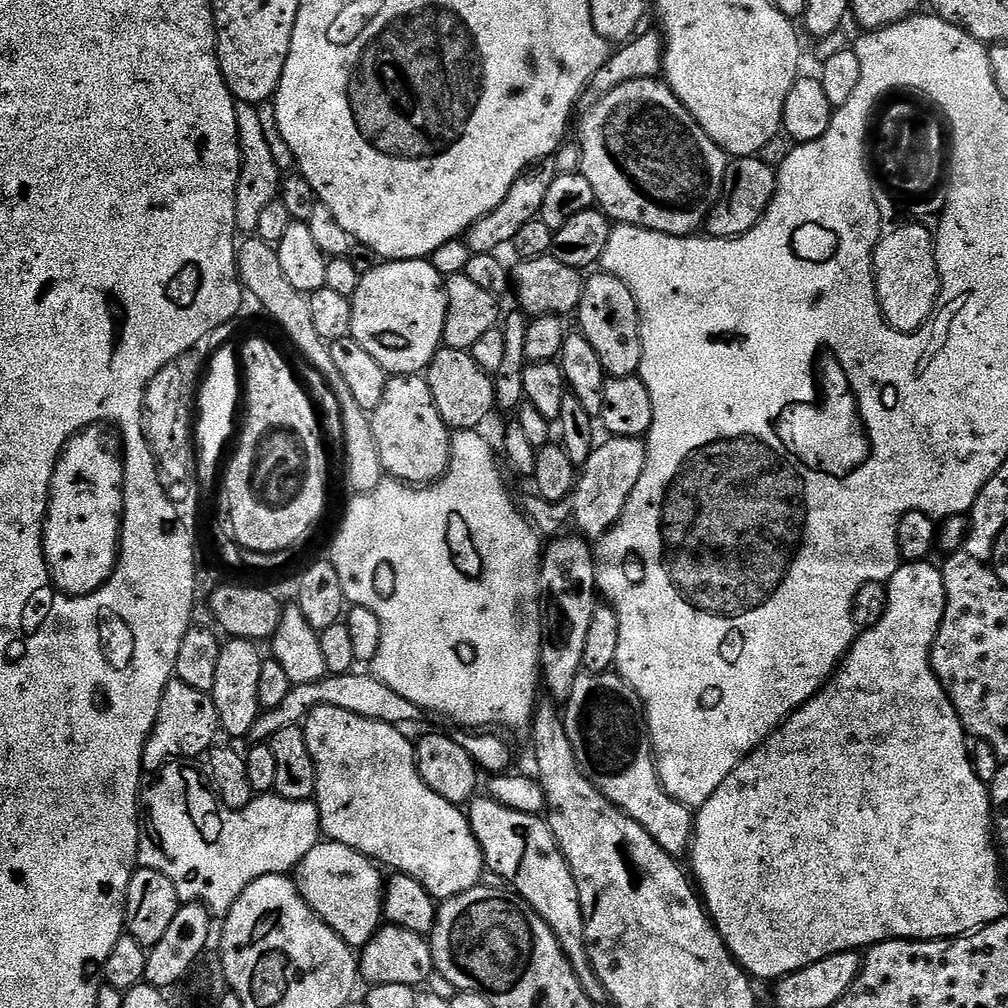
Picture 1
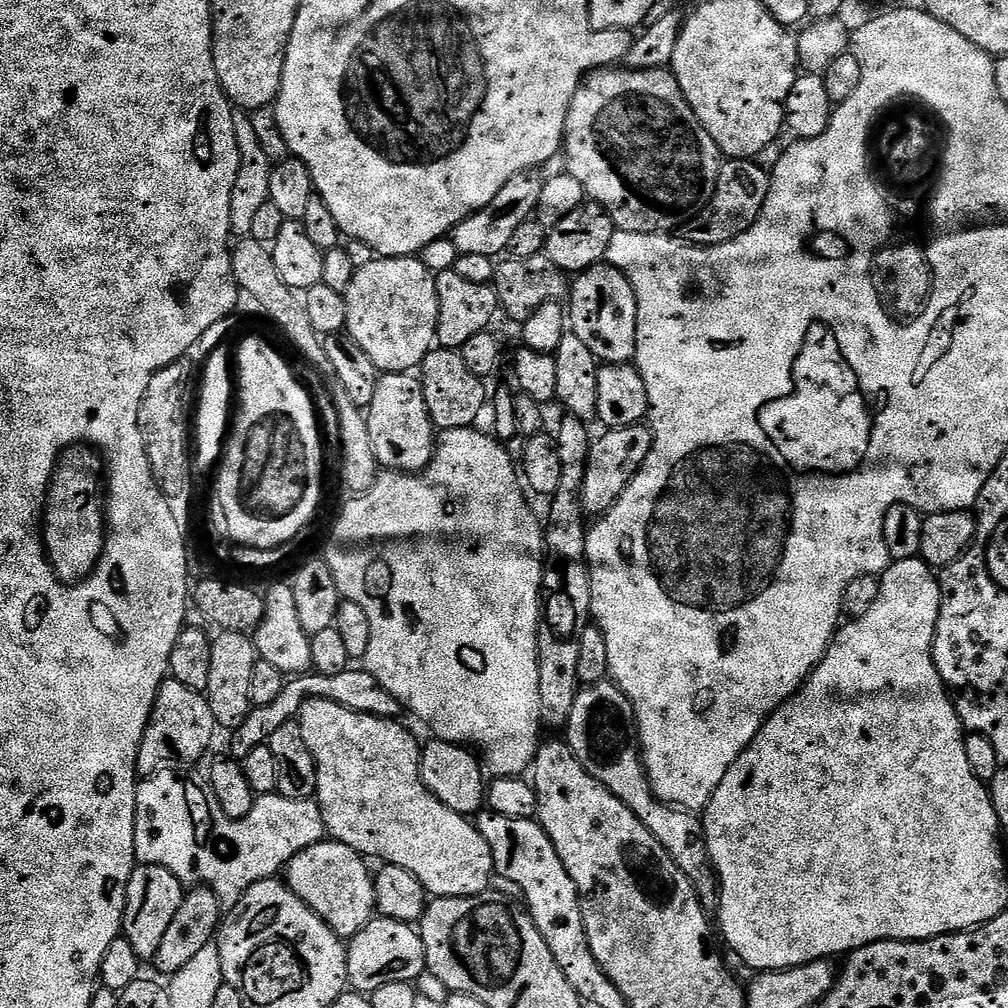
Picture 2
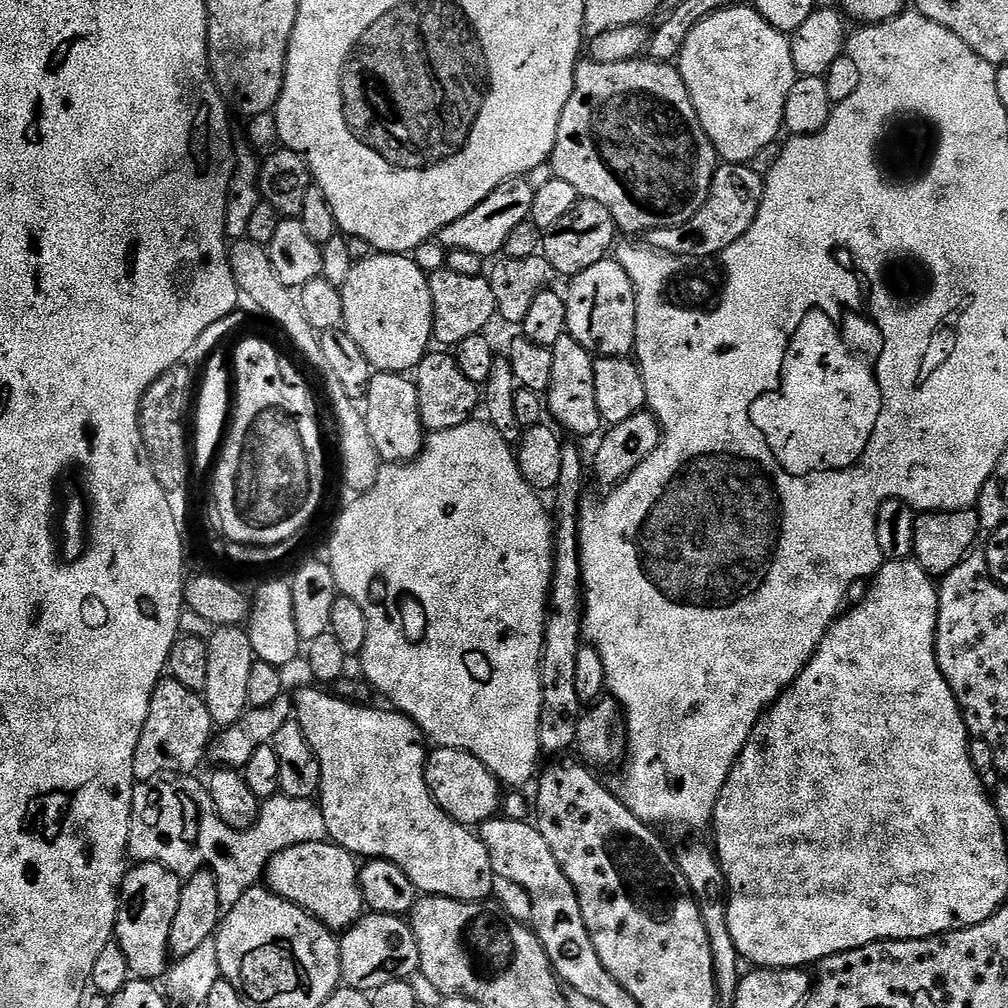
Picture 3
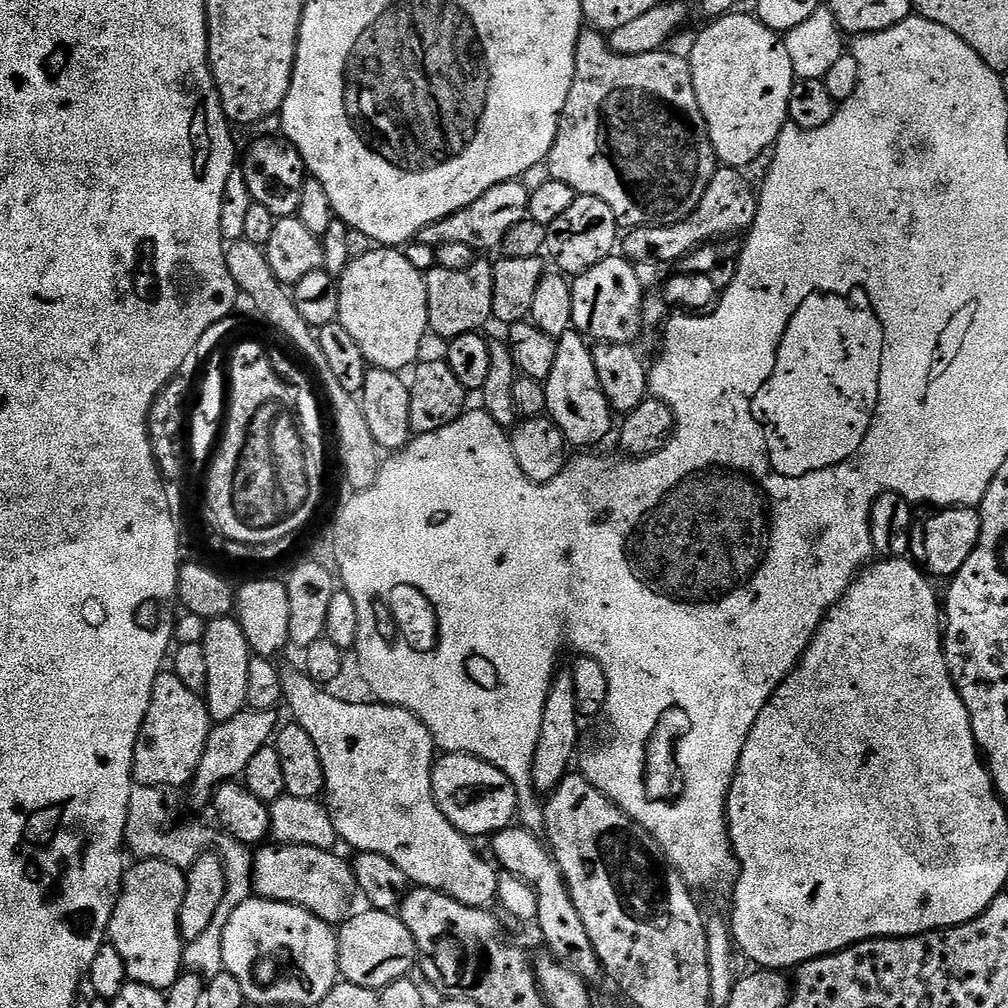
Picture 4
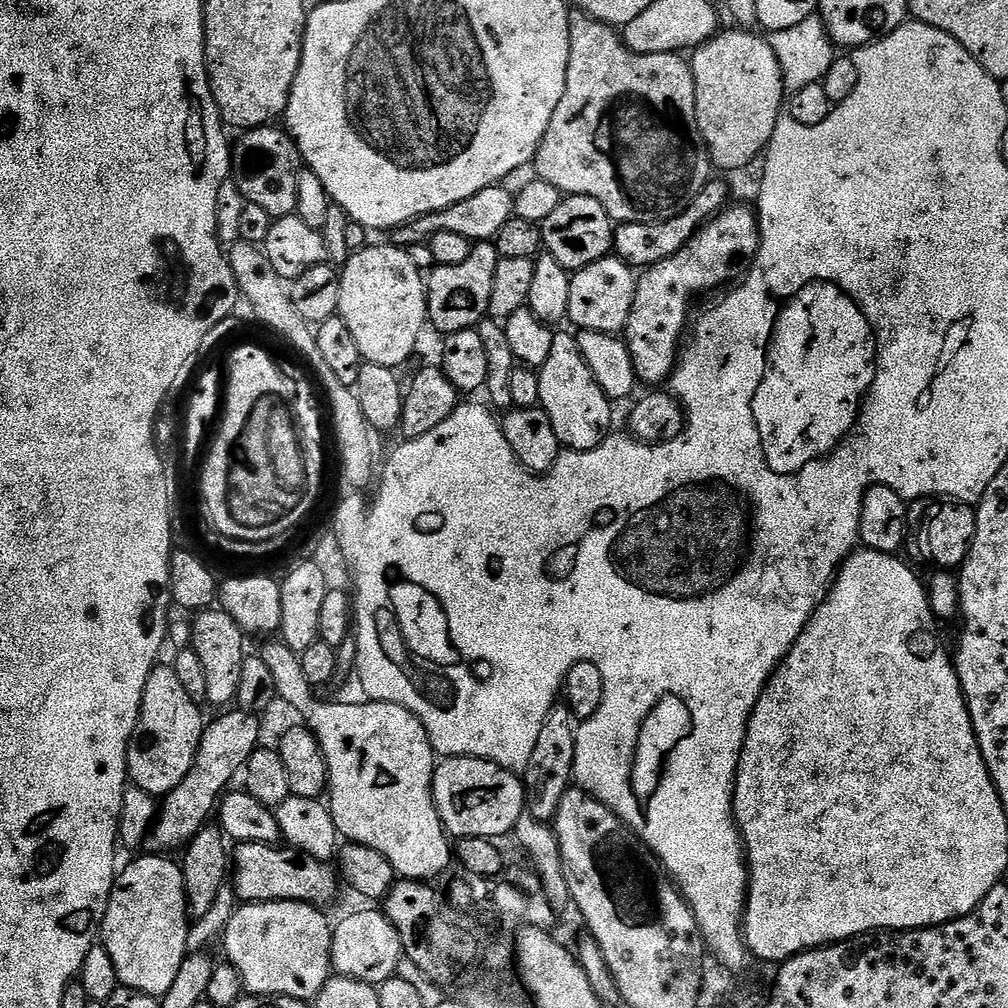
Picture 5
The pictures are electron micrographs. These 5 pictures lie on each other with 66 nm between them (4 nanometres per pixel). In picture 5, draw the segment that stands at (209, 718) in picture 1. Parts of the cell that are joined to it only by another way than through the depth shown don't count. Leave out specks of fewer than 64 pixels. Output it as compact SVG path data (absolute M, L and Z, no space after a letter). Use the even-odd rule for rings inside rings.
M158 666L152 671L144 691L136 733L132 736L131 744L128 745L128 774L135 787L146 790L151 796L164 798L190 774L196 755L199 754L206 725L206 718L200 713L200 708L198 701L190 698L190 694L186 694L175 667Z

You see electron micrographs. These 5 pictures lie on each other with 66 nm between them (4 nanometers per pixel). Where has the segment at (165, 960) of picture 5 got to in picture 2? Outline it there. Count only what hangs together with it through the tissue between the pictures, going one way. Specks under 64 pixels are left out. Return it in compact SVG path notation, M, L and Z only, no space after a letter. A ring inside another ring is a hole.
M140 864L132 871L132 877L126 890L122 936L123 939L130 942L130 946L134 946L134 954L138 954L141 961L152 962L155 955L158 954L158 948L162 943L162 938L165 937L166 930L169 929L175 914L178 912L179 907L182 906L185 893L185 885L180 883L180 879L174 874L170 874L170 870L166 870L162 866Z

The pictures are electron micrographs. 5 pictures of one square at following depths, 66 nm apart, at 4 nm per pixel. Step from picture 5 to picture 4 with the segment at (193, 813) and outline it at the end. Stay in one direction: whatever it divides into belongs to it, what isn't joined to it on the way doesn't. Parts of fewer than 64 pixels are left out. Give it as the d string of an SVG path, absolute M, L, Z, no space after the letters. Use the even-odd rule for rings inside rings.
M247 708L234 718L227 719L225 723L213 725L208 734L202 761L199 762L198 770L189 787L190 800L194 807L207 809L217 788L243 775L250 759L258 754L260 749L267 747L273 739L280 724L277 715L279 713L275 709L254 711Z

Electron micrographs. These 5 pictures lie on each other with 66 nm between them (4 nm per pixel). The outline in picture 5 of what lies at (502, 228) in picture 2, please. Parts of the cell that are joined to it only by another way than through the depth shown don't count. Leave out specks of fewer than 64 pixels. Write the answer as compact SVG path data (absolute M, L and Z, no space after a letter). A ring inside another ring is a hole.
M492 184L486 190L478 190L470 198L458 202L454 206L446 206L441 212L431 212L425 216L414 218L401 228L391 229L391 243L407 250L415 244L427 244L434 234L462 234L462 238L473 242L492 242L496 235L508 222L513 220L516 210L515 195L507 193L500 184Z

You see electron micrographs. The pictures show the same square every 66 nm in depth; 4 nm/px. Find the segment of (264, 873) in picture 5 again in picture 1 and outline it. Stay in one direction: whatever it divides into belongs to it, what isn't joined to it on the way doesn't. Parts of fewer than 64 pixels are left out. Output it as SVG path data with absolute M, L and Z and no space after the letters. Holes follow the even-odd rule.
M321 842L312 847L310 854L306 854L306 858L302 858L302 862L294 870L294 879L302 898L311 908L347 942L349 948L360 950L382 927L386 880L383 875L380 877L379 871L381 872L381 869L358 850L345 844Z

